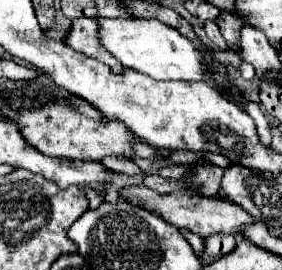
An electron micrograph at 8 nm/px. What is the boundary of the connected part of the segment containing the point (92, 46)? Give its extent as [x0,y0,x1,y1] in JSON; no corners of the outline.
[66,18,128,74]

